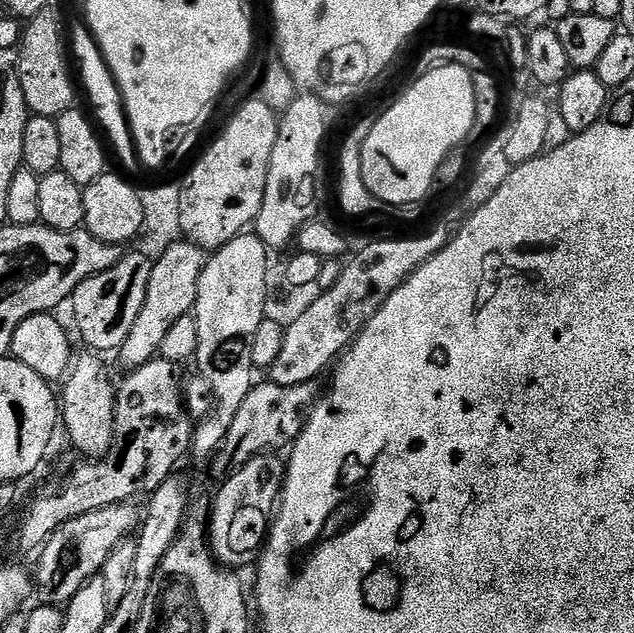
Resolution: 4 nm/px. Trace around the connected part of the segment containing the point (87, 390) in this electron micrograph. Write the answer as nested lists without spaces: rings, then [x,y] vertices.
[[[77,355],[63,381],[62,428],[68,431],[68,440],[81,452],[81,457],[95,462],[107,454],[114,438],[114,418],[116,417],[116,393],[114,384],[104,373],[104,364],[99,355]]]

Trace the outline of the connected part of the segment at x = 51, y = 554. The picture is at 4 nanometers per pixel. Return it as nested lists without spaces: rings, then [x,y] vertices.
[[[135,503],[111,504],[90,514],[82,514],[67,520],[39,549],[40,561],[34,568],[34,592],[40,595],[40,604],[64,606],[88,580],[99,577],[104,570],[106,558],[118,546],[118,542],[129,539],[137,531],[142,516],[136,513]]]

